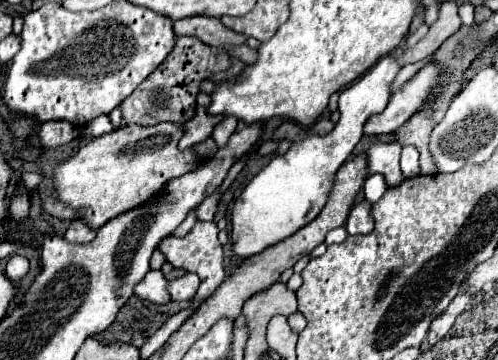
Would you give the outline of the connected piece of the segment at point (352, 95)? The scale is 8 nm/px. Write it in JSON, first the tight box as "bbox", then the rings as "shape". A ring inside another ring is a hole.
{"bbox":[231,56,399,258],"shape":[[[385,56],[381,58],[373,68],[369,68],[359,80],[355,80],[349,88],[345,88],[339,96],[339,112],[341,118],[335,124],[333,132],[329,132],[327,136],[319,136],[319,140],[301,140],[295,142],[289,152],[285,156],[277,156],[273,158],[251,182],[249,186],[243,190],[243,194],[237,198],[235,206],[233,206],[233,218],[231,218],[231,230],[233,230],[233,238],[231,238],[231,256],[233,258],[249,258],[255,256],[259,252],[263,252],[265,248],[283,242],[285,238],[293,236],[299,228],[307,226],[327,204],[331,188],[335,184],[335,174],[341,168],[341,164],[349,158],[349,154],[353,152],[353,148],[357,146],[357,142],[363,136],[363,126],[367,122],[369,116],[379,114],[385,104],[391,98],[391,90],[389,84],[393,82],[395,74],[399,72],[399,66],[395,64],[395,56]]]}

